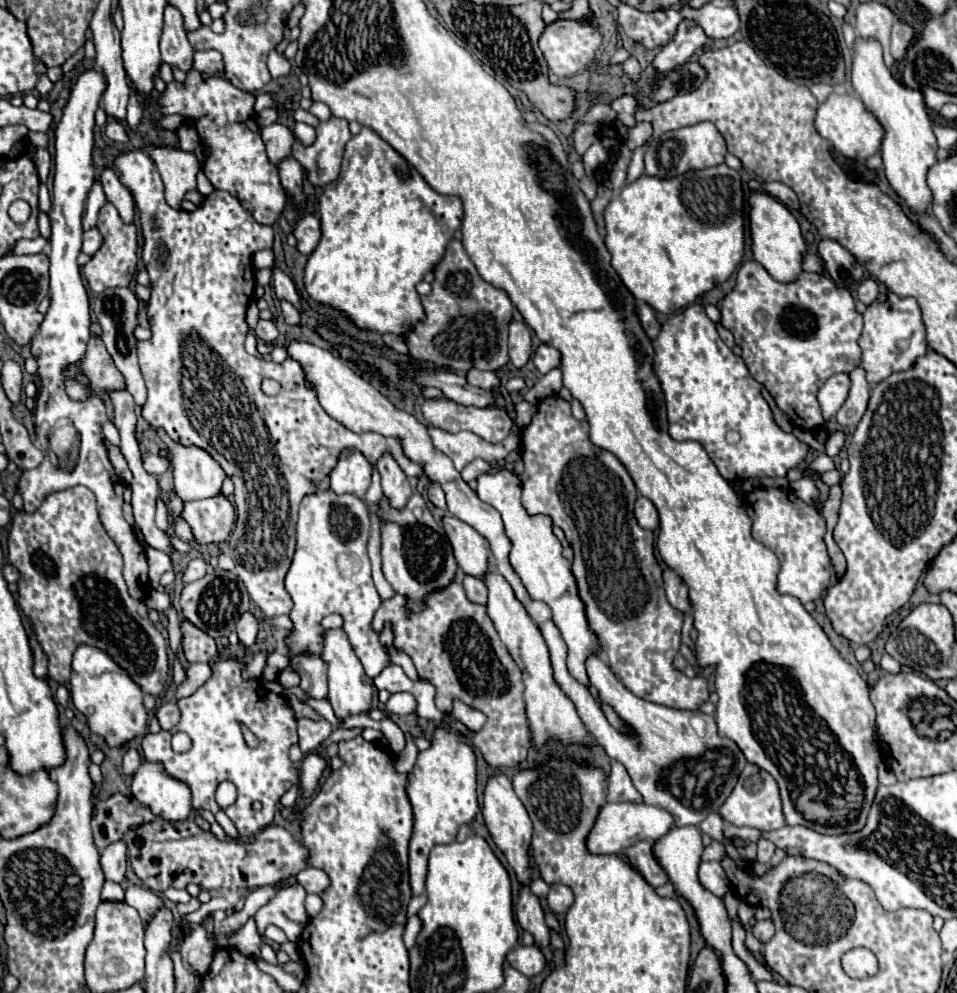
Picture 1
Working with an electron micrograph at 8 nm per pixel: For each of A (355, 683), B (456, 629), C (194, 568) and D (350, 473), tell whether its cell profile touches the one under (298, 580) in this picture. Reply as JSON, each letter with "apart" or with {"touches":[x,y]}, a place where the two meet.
{"A":{"touches":[356,655]},"B":{"touches":[373,618]},"C":"apart","D":{"touches":[346,493]}}

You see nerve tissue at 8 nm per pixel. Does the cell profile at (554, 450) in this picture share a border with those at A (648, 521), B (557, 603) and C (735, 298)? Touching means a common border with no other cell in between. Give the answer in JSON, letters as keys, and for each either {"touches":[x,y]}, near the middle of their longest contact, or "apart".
{"A":{"touches":[637,520]},"B":{"touches":[585,608]},"C":"apart"}

